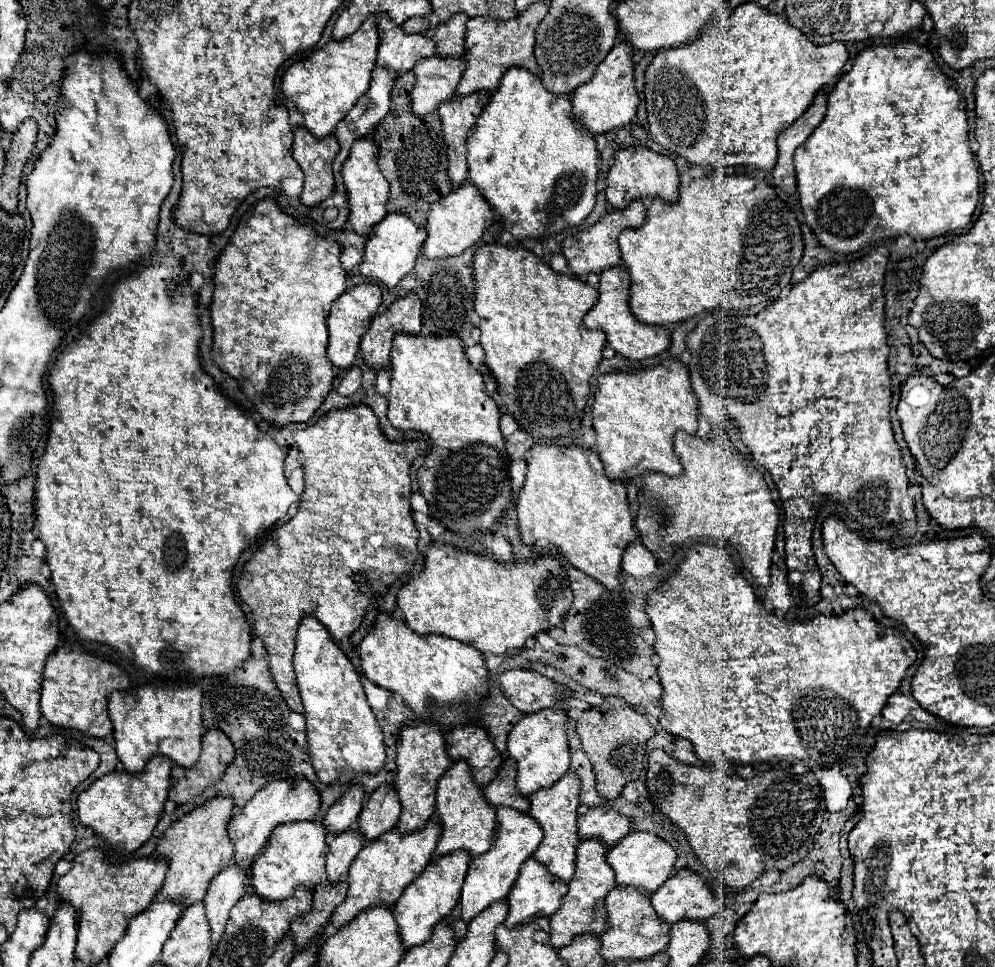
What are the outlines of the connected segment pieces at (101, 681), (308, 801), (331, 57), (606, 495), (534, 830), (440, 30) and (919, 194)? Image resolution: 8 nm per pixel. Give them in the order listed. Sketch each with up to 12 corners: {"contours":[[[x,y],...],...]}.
{"contours":[[[79,646],[55,650],[41,714],[111,740],[107,698],[125,672]],[[307,780],[269,782],[227,834],[253,888],[253,864],[273,830],[313,820],[321,800]],[[377,18],[283,74],[315,138],[333,134],[371,82]],[[531,448],[523,544],[619,592],[637,532],[595,452]],[[497,810],[497,834],[471,860],[461,918],[503,900],[521,864],[541,842],[539,824]],[[465,14],[453,16],[433,32],[437,56],[461,58]],[[913,40],[865,48],[795,150],[847,256],[965,230],[965,98]]]}

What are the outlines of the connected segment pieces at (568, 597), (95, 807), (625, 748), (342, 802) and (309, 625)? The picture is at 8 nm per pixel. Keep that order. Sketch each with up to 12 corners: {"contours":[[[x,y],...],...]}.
{"contours":[[[431,546],[405,624],[507,656],[565,622],[555,558]],[[171,762],[111,772],[77,798],[79,822],[117,856],[151,836]],[[617,696],[575,724],[597,792],[639,778],[649,720]],[[351,786],[325,814],[331,836],[357,826],[365,794]],[[317,618],[293,668],[317,778],[385,766],[361,676]]]}

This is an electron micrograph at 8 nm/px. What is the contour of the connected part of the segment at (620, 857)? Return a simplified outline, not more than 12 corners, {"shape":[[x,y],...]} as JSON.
{"shape":[[651,832],[607,850],[617,886],[651,896],[673,876],[675,850]]}

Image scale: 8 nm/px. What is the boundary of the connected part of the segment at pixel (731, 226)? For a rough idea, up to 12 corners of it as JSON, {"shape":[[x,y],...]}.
{"shape":[[715,174],[619,236],[643,324],[775,302],[803,256],[767,182]]}

